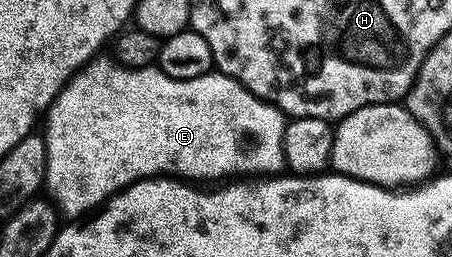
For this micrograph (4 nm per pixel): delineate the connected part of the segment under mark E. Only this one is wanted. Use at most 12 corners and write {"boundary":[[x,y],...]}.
{"boundary":[[94,58],[44,117],[65,218],[128,184],[277,174],[235,78]]}

